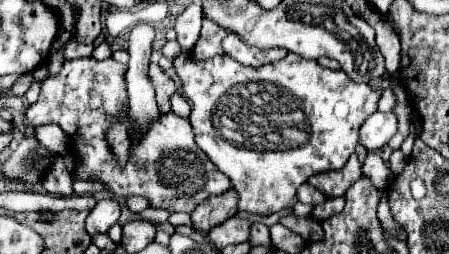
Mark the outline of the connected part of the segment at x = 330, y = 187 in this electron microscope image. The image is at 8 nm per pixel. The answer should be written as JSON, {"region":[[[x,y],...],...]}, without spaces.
{"region":[[[356,156],[348,160],[348,164],[342,170],[336,172],[324,172],[308,178],[308,184],[324,192],[326,198],[336,198],[344,196],[344,192],[362,176],[362,164],[358,162]]]}

